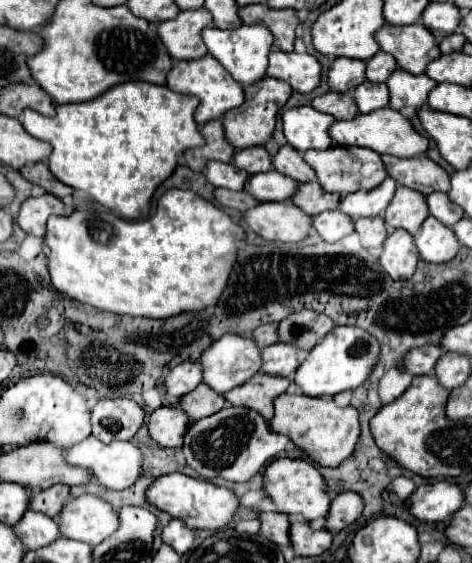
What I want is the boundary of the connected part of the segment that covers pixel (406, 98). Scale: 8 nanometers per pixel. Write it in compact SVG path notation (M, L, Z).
M396 69L392 77L388 79L388 89L390 89L390 107L400 111L402 107L412 107L420 109L428 101L428 93L438 85L434 79L428 75L412 75L408 71Z

